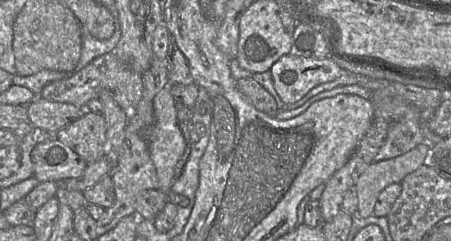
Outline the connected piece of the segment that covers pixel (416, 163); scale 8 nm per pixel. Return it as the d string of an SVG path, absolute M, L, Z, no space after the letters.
M423 142L400 156L373 161L355 184L358 197L356 214L360 217L372 215L381 191L392 183L401 183L407 175L426 164L431 150L432 146Z

